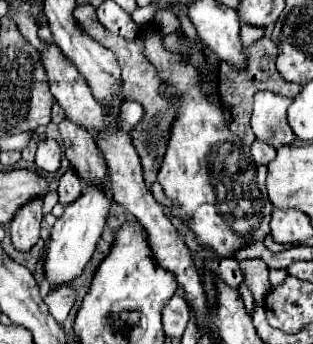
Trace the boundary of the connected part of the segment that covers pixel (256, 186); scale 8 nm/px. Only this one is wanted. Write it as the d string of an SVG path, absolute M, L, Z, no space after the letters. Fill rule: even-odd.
M152 29L146 33L144 55L160 71L160 77L174 87L172 91L184 95L158 183L164 187L166 197L176 201L172 215L194 233L196 243L210 247L218 257L232 259L242 247L264 241L270 235L270 213L274 207L266 195L266 167L254 163L250 147L242 145L242 139L228 131L220 105L210 103L196 87L198 71L190 63L180 61L180 55L166 51L160 35Z

